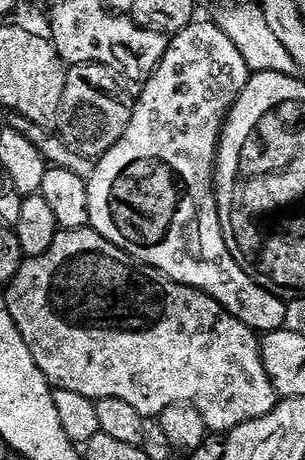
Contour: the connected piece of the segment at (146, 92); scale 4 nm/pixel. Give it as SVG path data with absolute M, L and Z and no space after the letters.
M194 21L188 23L185 28L178 31L176 35L168 40L167 46L164 48L161 56L161 62L154 68L152 75L145 80L140 88L141 96L137 99L137 104L131 107L128 112L127 120L129 124L125 127L125 132L110 146L104 155L96 160L93 168L93 174L89 176L87 182L87 205L89 206L89 226L107 241L111 241L111 245L115 245L119 249L123 249L131 257L135 257L140 263L146 263L148 267L159 269L167 277L171 277L177 283L182 283L188 287L197 287L200 291L207 292L215 301L219 301L219 305L223 305L232 313L239 321L243 321L243 325L252 327L258 333L267 331L280 331L285 326L285 318L287 317L287 303L280 294L268 291L267 288L261 287L252 277L246 273L235 261L235 257L231 257L231 253L227 249L227 241L223 241L223 229L221 223L217 219L217 196L215 194L215 164L217 162L217 144L221 137L221 128L225 122L227 114L227 105L232 105L237 99L237 95L245 88L245 83L249 80L250 69L243 61L243 57L239 53L239 49L235 49L235 44L231 42L231 37L227 37L227 33L223 33L223 29L219 29L216 23L206 21Z

